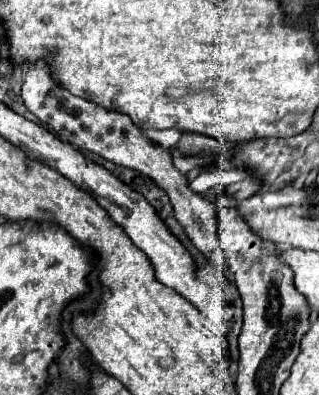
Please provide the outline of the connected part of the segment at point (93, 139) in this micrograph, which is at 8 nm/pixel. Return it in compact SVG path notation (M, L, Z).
M39 60L29 68L29 72L25 74L21 96L23 96L29 112L33 112L41 122L49 124L61 136L61 140L65 140L67 144L71 144L75 148L81 148L81 150L89 150L93 154L99 154L105 160L111 160L113 164L137 170L137 172L145 174L147 178L151 178L161 190L165 190L169 200L171 200L171 206L175 210L175 218L185 228L185 232L191 238L191 242L195 244L195 248L203 256L207 256L207 260L219 272L229 276L227 260L223 258L223 248L219 246L215 202L209 202L205 196L201 196L201 194L197 194L189 188L187 178L173 166L169 150L151 142L141 132L141 128L137 128L131 122L129 116L125 116L121 112L115 112L115 110L101 108L101 106L97 106L89 100L73 96L69 90L59 86L53 80L51 70L49 70L45 60Z

